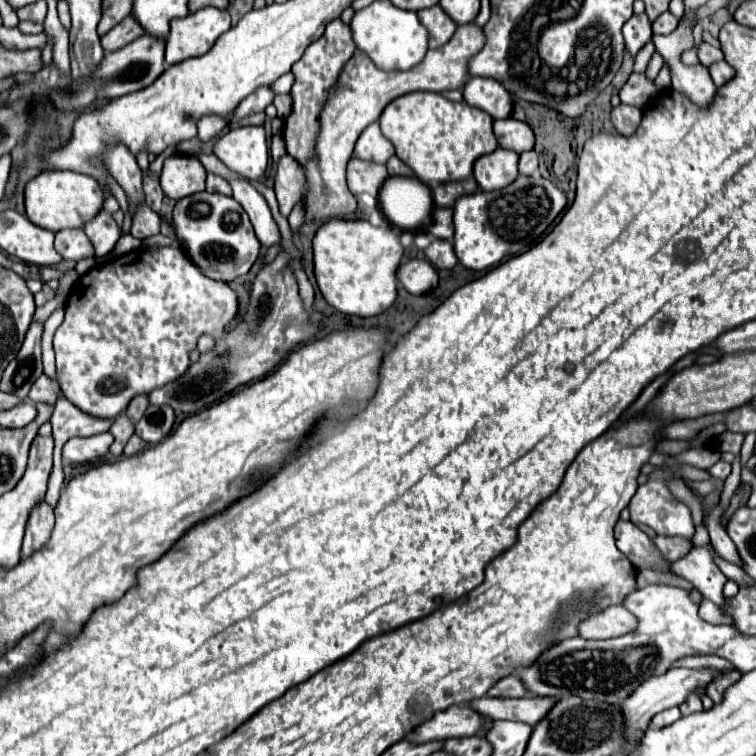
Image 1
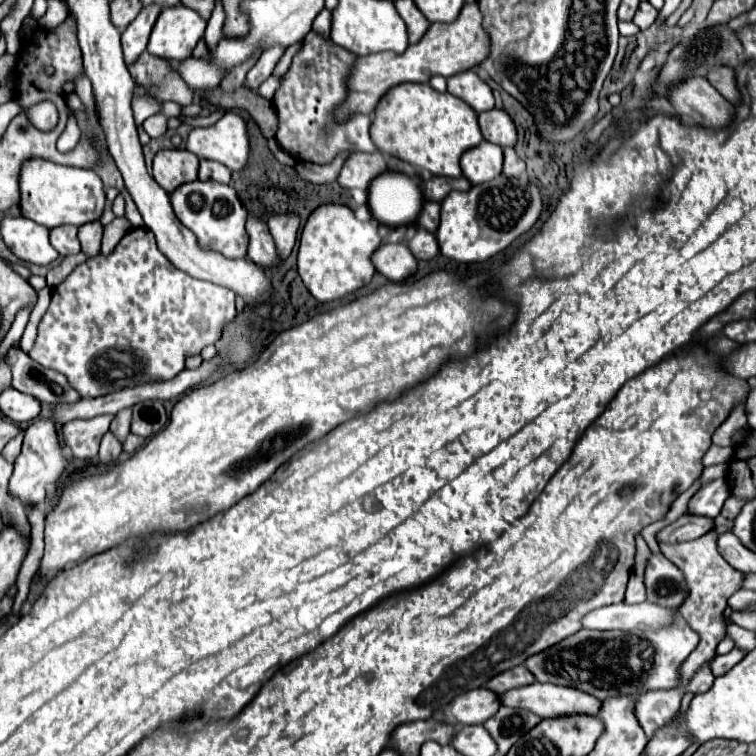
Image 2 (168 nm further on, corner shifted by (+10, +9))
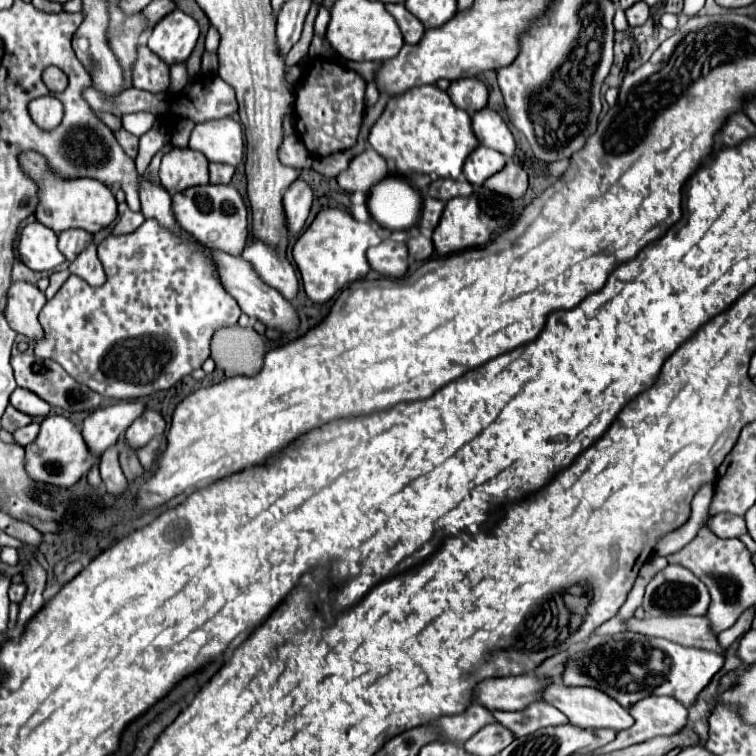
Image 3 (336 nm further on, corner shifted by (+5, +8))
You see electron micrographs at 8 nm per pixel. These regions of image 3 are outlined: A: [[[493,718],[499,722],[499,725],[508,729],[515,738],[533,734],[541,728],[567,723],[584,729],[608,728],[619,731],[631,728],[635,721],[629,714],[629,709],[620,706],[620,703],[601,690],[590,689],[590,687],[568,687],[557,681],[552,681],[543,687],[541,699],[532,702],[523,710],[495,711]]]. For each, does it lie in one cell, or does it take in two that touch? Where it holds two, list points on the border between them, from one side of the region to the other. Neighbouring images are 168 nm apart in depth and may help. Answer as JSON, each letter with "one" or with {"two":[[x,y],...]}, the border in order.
{"A":{"two":[[541,700],[553,705],[568,722]]}}

